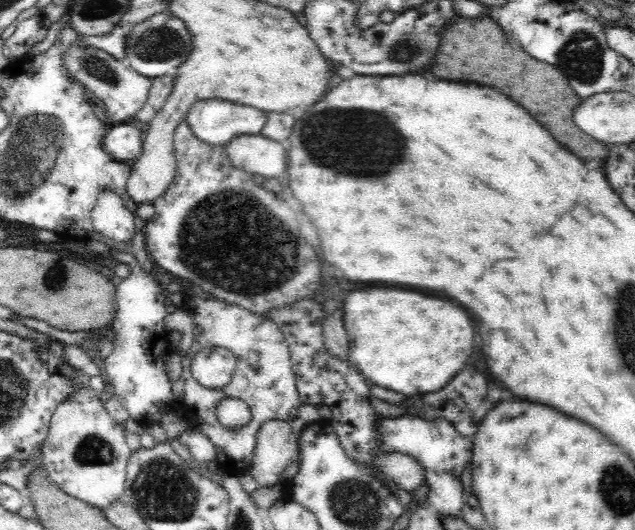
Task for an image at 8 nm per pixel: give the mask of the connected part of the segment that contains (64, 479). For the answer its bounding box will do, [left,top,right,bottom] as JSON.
[41,386,131,511]

